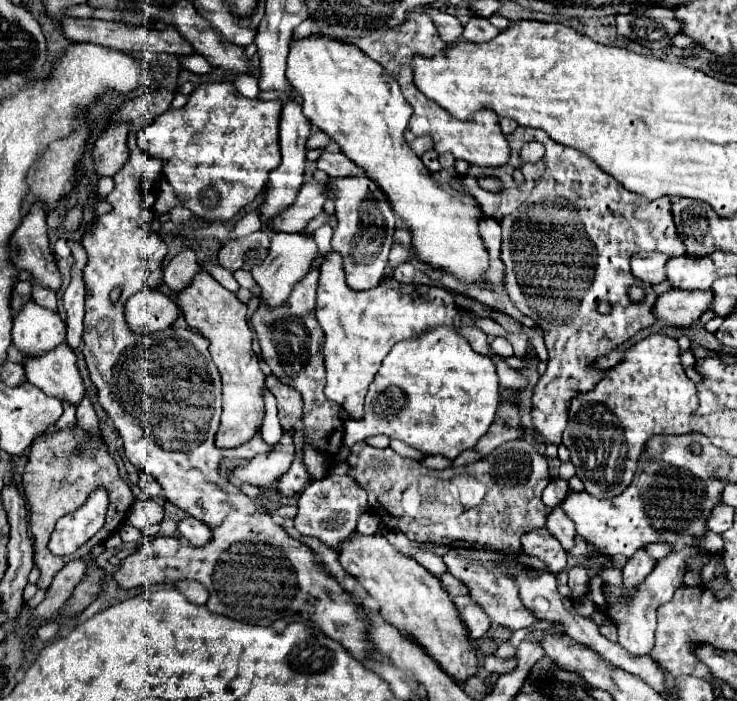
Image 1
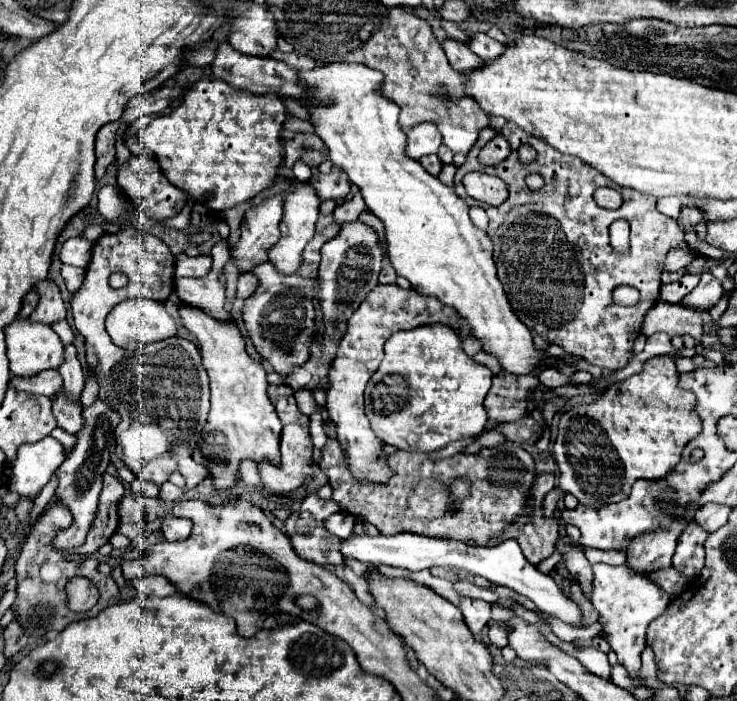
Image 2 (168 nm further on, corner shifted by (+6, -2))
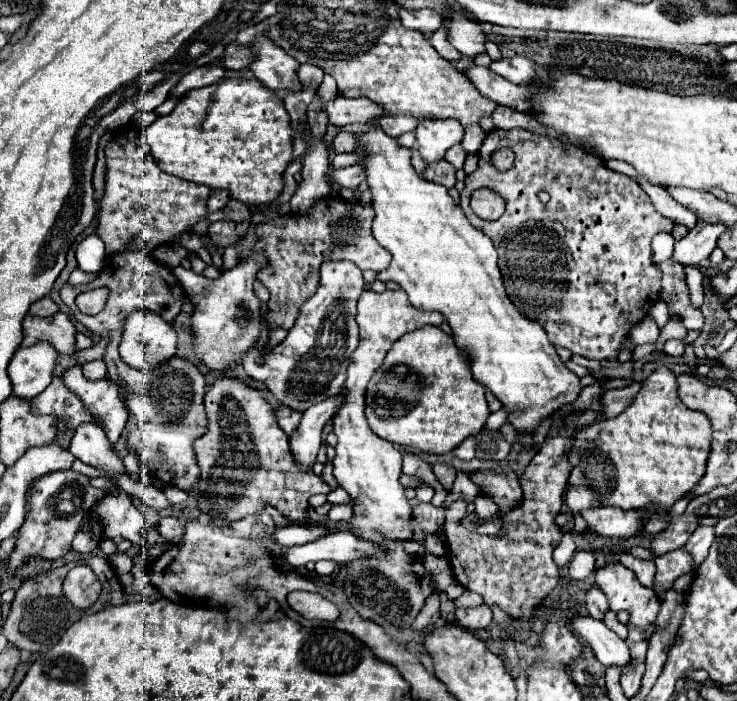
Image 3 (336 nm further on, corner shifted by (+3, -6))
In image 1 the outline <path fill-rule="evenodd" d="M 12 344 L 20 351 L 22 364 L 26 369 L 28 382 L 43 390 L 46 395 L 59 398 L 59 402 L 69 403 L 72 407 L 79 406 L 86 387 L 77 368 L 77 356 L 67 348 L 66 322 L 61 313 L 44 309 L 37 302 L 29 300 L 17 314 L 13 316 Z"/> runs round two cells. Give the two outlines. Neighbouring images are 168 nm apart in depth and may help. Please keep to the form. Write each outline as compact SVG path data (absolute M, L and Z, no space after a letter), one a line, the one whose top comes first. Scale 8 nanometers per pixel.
M29 300L13 316L12 344L17 351L27 357L40 357L58 348L58 345L66 344L66 322L63 315L44 309L37 305L37 302Z
M67 344L44 353L40 357L22 357L28 382L43 390L46 395L59 398L59 402L79 406L86 387L77 368L77 356Z

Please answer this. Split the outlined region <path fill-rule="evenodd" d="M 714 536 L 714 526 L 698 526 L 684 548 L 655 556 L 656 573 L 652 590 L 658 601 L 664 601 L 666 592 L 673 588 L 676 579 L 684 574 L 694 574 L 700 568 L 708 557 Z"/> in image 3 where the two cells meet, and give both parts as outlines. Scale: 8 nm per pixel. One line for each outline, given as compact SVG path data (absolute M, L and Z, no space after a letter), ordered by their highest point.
M698 526L688 542L684 544L683 549L692 556L693 572L698 570L701 563L707 559L714 536L714 526Z
M683 548L655 556L654 563L656 573L652 590L660 602L664 601L666 592L673 588L676 579L684 574L694 574L692 556Z

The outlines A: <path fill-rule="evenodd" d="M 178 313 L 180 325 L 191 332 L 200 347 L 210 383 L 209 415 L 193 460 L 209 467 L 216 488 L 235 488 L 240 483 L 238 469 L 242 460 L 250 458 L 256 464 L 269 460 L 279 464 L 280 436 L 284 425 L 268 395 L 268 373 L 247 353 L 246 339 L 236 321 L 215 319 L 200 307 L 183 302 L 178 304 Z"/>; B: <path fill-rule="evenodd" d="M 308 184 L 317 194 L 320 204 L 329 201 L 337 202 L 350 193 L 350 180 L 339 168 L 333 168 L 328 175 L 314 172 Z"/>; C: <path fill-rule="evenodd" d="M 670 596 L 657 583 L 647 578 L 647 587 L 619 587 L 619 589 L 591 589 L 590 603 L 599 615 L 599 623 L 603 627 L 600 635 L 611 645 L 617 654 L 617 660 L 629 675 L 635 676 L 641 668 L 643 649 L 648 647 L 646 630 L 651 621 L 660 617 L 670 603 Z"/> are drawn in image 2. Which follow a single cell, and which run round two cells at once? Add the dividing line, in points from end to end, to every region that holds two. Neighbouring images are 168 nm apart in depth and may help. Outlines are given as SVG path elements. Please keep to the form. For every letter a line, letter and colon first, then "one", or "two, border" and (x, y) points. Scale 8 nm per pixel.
A: one
B: one
C: one

